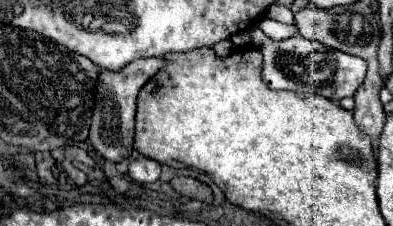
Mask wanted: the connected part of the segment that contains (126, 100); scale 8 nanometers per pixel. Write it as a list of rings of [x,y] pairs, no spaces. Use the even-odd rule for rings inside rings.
[[[142,58],[130,62],[126,68],[118,72],[100,70],[96,80],[96,94],[94,94],[94,110],[92,110],[92,124],[90,124],[90,142],[94,150],[112,162],[122,162],[128,152],[132,152],[134,140],[134,116],[136,116],[136,96],[140,88],[162,68],[162,58]]]

